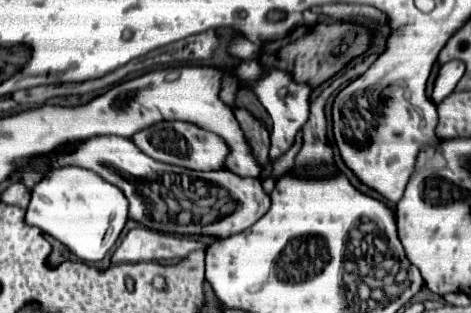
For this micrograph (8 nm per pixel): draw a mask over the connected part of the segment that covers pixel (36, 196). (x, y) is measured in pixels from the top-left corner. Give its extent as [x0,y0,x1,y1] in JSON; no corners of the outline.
[26,166,128,262]

